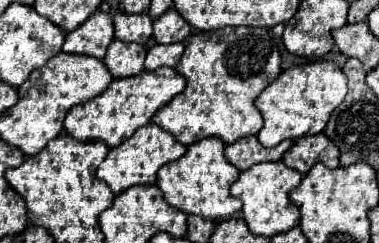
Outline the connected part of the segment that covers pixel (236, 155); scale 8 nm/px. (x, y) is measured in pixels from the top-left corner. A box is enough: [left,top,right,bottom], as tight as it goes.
[224,136,292,170]

